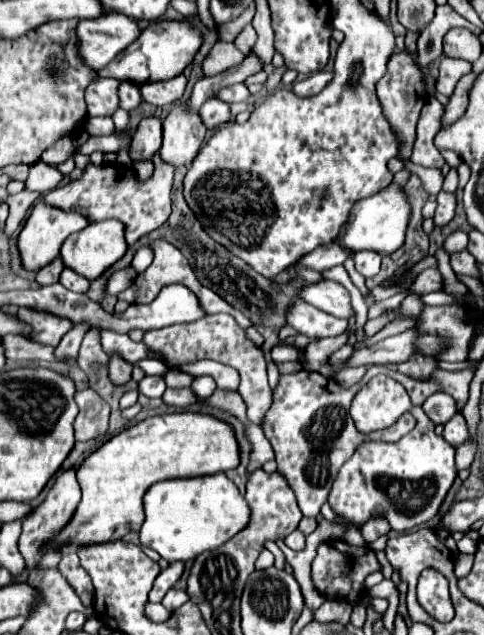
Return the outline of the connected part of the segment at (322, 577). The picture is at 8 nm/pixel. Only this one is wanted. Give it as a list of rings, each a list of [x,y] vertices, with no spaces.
[[[324,541],[318,545],[318,555],[312,561],[312,583],[318,587],[318,593],[326,601],[332,599],[344,599],[348,603],[358,601],[360,595],[366,593],[364,589],[364,579],[368,573],[378,571],[380,565],[376,561],[376,555],[368,547],[356,547],[344,541]]]

